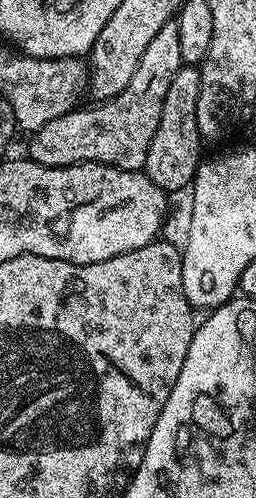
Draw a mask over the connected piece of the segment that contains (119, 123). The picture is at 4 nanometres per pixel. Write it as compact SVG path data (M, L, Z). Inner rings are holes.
M171 22L148 42L140 66L132 74L132 82L119 96L95 103L95 108L79 106L60 118L52 118L45 126L40 126L29 137L29 159L44 166L59 168L73 164L111 164L124 172L145 169L148 146L152 146L152 134L160 126L160 110L164 110L164 97L172 78L183 68L180 54L180 30Z

